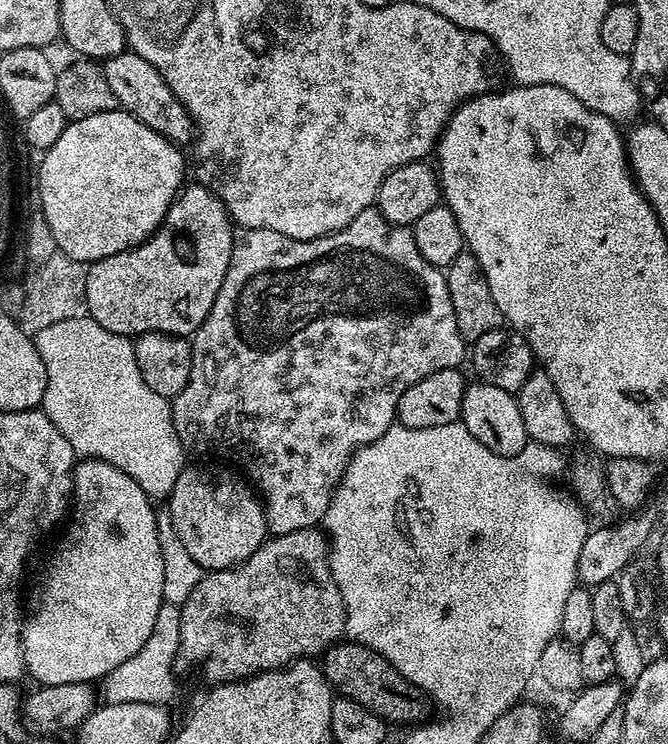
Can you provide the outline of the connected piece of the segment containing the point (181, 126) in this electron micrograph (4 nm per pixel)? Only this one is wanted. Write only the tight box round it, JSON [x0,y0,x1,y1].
[102,50,194,146]

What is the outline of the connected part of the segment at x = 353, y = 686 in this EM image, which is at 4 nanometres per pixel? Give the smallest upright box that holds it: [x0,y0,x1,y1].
[322,642,428,725]

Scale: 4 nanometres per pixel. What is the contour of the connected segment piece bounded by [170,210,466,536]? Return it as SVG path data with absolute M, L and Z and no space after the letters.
M369 210L358 214L358 218L350 221L346 227L338 229L337 232L329 232L327 236L319 236L313 240L295 240L294 238L283 236L277 232L271 232L265 228L243 229L232 241L232 257L228 262L226 278L214 298L214 306L210 306L210 314L206 314L202 326L191 337L192 365L190 366L190 378L186 382L184 389L177 396L171 397L170 400L174 430L178 434L180 444L189 453L197 452L200 456L221 456L222 459L229 460L232 464L237 464L248 475L256 483L257 489L255 488L255 491L262 497L264 522L267 531L272 536L290 534L294 530L302 530L303 528L316 528L319 525L319 520L321 523L328 515L328 504L334 499L336 486L339 484L341 476L344 475L344 468L347 466L349 460L352 459L352 453L356 451L358 446L372 444L386 429L393 427L394 421L397 419L396 407L405 390L414 382L426 378L426 374L434 374L438 370L446 370L447 368L460 368L463 365L463 360L465 363L466 341L458 334L458 322L454 322L454 306L450 306L450 290L446 286L444 277L445 273L441 269L435 268L430 262L426 262L426 258L422 258L422 254L418 254L418 246L412 237L411 227L397 226L390 223L378 210Z

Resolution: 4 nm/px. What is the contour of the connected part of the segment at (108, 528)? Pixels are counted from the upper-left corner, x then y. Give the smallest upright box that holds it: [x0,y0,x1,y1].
[22,458,165,685]

